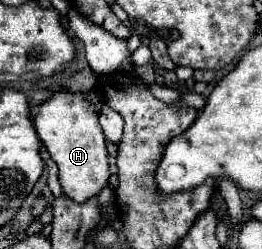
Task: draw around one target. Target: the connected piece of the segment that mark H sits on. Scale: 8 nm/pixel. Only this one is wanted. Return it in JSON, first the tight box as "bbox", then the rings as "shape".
{"bbox":[35,92,111,202],"shape":[[[55,92],[51,94],[51,100],[39,106],[39,114],[35,118],[35,130],[59,168],[59,184],[63,194],[73,202],[87,202],[89,198],[97,196],[109,184],[111,176],[105,138],[91,102],[93,96],[95,92]]]}

